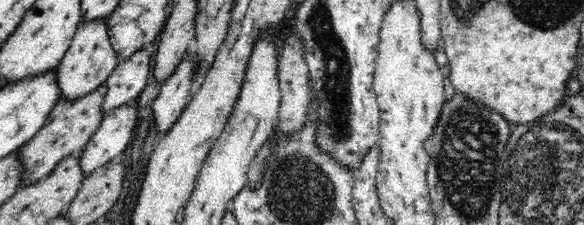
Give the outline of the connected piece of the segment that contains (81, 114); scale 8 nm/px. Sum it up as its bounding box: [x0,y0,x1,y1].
[20,85,108,186]

